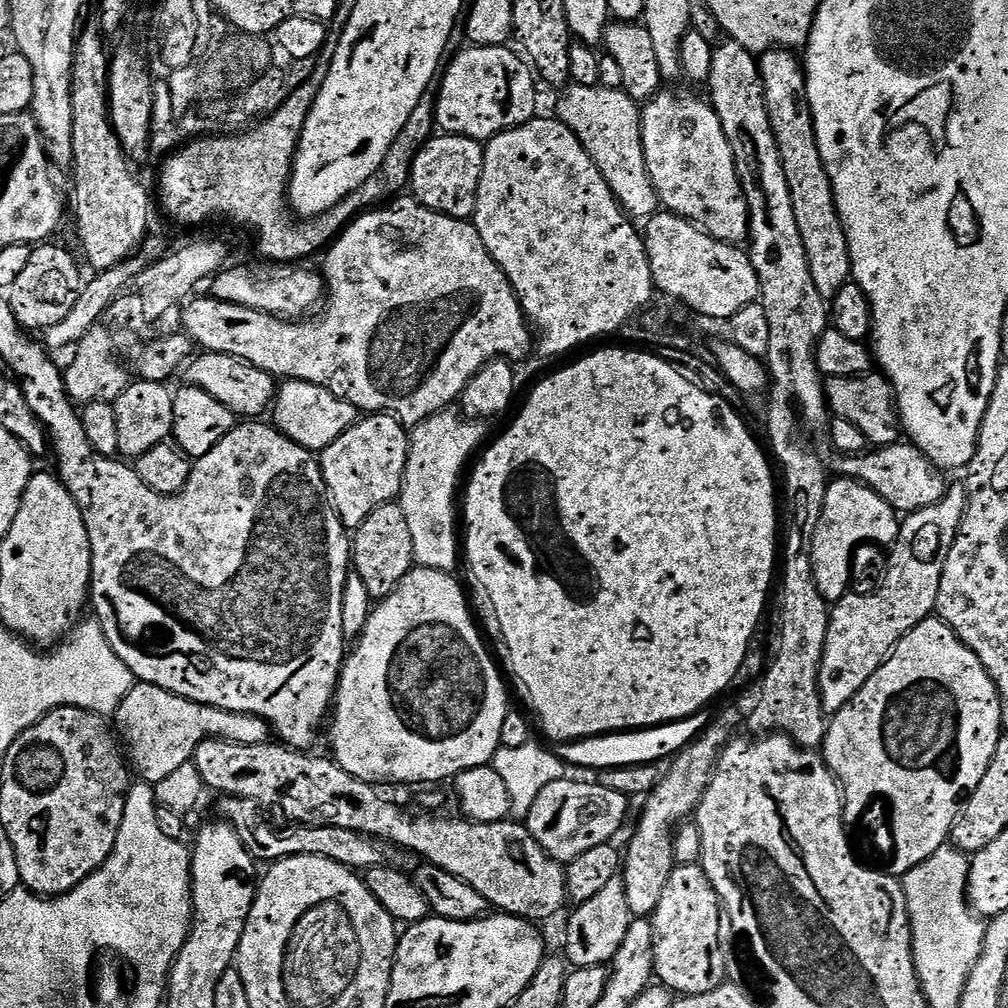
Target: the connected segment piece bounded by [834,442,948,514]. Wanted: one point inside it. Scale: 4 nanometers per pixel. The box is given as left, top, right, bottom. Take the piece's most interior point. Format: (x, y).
(900, 474)

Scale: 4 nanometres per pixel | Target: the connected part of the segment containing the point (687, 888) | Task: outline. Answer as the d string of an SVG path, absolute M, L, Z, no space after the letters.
M699 863L673 867L650 919L654 934L654 976L663 987L676 994L697 996L725 983L724 948L720 945L722 901Z

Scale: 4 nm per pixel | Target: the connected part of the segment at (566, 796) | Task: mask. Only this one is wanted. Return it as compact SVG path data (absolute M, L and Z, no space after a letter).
M565 778L550 782L550 786L546 786L538 798L534 798L534 806L530 806L526 817L526 827L534 842L544 847L551 860L567 866L580 854L586 854L586 850L594 850L594 846L617 839L615 836L628 816L628 804L629 797L606 786L579 784L574 779Z

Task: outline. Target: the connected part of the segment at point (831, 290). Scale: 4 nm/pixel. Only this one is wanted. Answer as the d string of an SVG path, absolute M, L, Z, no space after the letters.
M770 48L758 60L760 82L764 85L764 105L770 118L770 126L776 140L776 150L780 162L784 165L784 174L788 183L788 193L792 199L794 218L798 226L798 234L808 260L808 270L812 275L818 294L825 298L836 295L839 288L850 280L850 265L848 263L848 240L844 237L844 228L840 225L840 216L836 213L836 201L832 199L832 184L824 173L824 163L818 154L816 135L812 130L812 112L804 94L804 74L801 61L796 60L797 53L787 48Z

